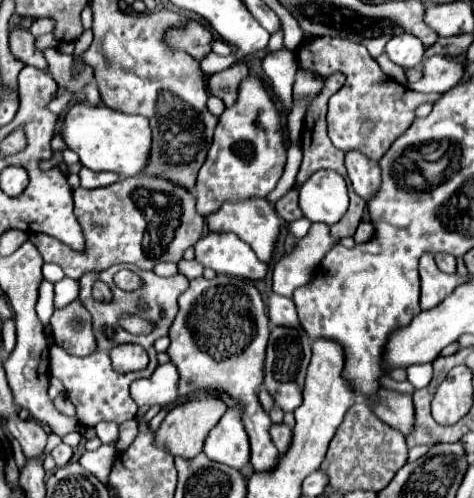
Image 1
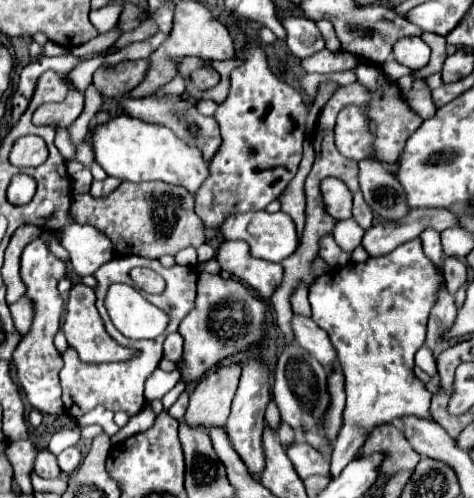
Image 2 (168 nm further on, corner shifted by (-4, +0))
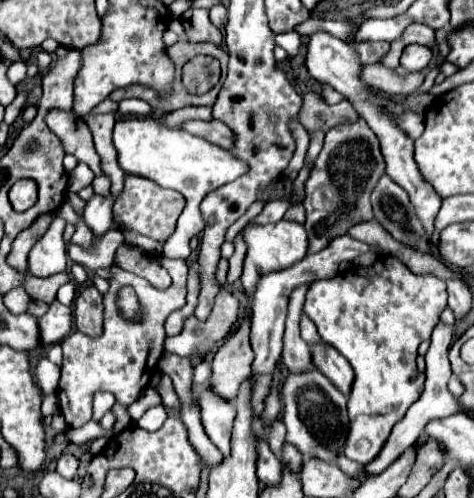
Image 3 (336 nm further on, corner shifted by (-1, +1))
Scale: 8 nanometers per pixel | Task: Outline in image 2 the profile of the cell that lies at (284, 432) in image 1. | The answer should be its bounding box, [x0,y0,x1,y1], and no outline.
[288,442,332,480]

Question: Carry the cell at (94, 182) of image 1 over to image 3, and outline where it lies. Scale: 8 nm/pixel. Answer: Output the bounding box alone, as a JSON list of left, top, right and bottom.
[83,195,113,233]

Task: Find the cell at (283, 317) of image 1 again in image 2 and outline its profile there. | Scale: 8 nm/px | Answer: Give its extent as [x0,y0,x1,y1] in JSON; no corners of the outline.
[292,316,340,372]

